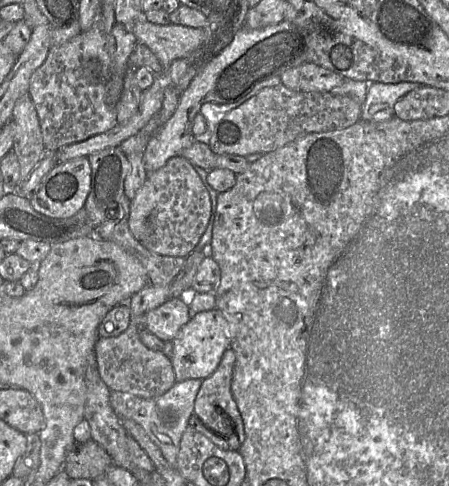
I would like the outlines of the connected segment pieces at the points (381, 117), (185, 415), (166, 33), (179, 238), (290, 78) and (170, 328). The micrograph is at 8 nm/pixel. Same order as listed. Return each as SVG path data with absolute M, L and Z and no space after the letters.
M415 82L369 83L361 120L386 121L394 117L394 105L408 92L425 86Z
M202 379L176 382L165 394L152 399L141 398L126 392L110 391L109 401L118 417L131 419L138 423L147 436L159 447L166 461L176 468L181 437L193 414L195 398L201 384Z
M146 15L134 26L138 42L146 45L167 71L176 59L187 59L203 43L204 28L192 28L169 23L159 25L147 20Z
M181 156L172 157L158 170L147 172L144 184L130 203L129 229L149 251L186 258L204 234L211 214L211 199L194 166Z
M311 62L290 68L281 75L281 83L298 92L330 92L345 79L349 78Z
M190 295L171 298L145 314L145 329L163 342L173 341L191 318Z

